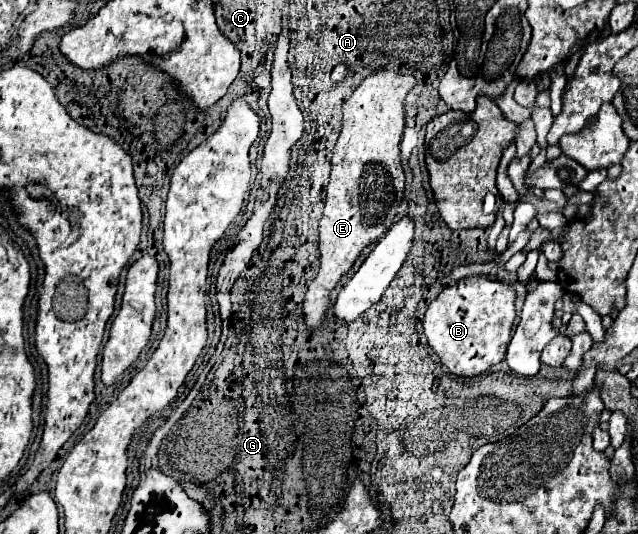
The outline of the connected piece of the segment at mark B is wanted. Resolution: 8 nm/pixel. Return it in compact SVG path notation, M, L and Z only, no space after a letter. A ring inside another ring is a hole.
M488 274L468 276L444 288L428 306L424 316L424 334L428 344L440 356L442 364L456 376L478 376L506 356L512 338L516 308L514 288L510 284L490 278Z

